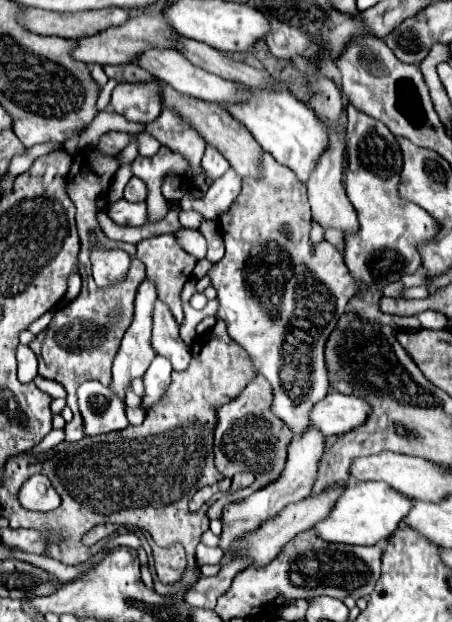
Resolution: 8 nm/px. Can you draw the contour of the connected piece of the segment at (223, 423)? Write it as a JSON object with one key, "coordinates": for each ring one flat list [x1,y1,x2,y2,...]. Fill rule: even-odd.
{"coordinates":[[256,376,244,392,222,406,218,410,218,426,214,432,214,454,216,454,216,468,226,476,232,478,236,472,252,472,256,476,256,482,252,484,252,492,260,490,276,478,280,478,280,472,286,464,286,450,292,440,292,432,288,432,288,426,276,420,272,416,272,386,264,376]]}

